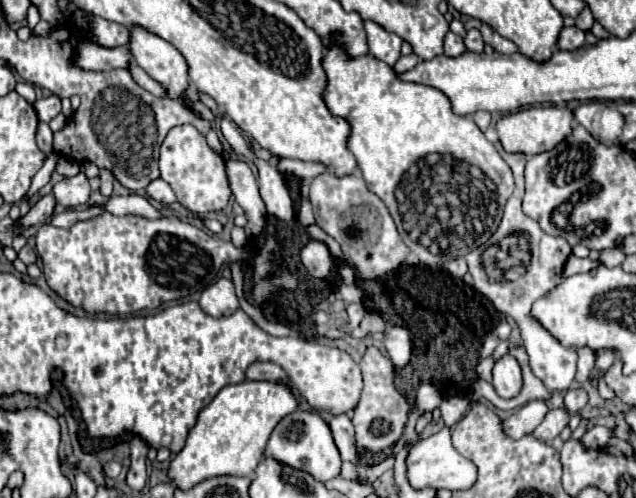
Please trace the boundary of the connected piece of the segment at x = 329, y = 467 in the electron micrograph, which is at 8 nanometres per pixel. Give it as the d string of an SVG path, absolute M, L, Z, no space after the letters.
M298 408L296 412L288 414L286 418L282 418L278 422L278 426L274 428L274 432L268 440L264 456L272 456L282 464L304 470L320 482L328 482L328 480L340 476L340 468L342 468L340 452L334 444L334 438L330 436L330 426L326 424L326 420L320 414L308 412L302 408Z

